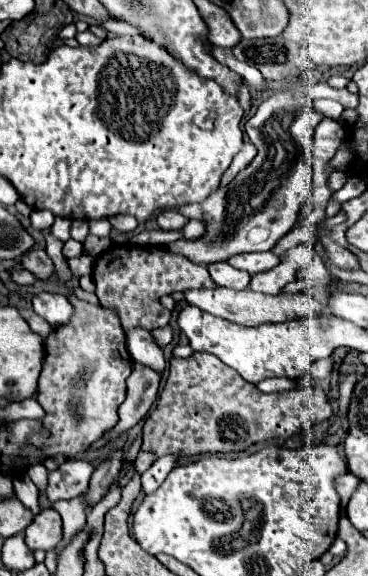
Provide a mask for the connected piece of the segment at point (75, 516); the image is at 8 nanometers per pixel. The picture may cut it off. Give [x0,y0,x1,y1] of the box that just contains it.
[53,496,87,554]

